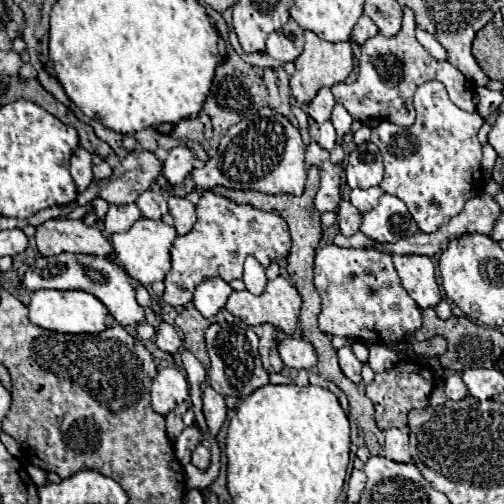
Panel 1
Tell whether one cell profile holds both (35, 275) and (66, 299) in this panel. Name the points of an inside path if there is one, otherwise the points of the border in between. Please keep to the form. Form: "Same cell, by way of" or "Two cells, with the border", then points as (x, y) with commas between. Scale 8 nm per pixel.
Two cells, with the border (30, 293), (41, 289), (89, 292), (104, 304), (109, 315)

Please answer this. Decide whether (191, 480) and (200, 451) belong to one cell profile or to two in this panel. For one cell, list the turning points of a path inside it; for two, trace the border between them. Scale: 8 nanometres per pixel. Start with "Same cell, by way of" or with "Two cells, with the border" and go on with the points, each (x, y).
Two cells, with the border (191, 466), (199, 468), (200, 470), (208, 469), (208, 466), (211, 462), (210, 448)

